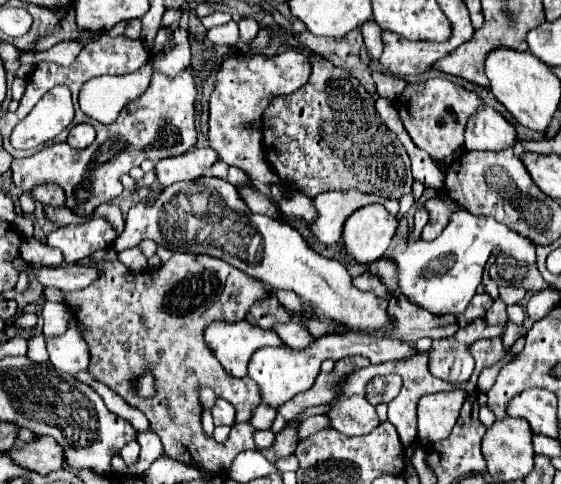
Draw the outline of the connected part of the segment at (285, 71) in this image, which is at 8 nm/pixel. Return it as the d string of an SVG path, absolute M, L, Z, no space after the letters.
M288 50L282 52L282 56L238 56L236 52L228 52L224 54L224 60L220 64L220 70L216 74L216 84L214 84L214 92L210 94L210 118L208 118L208 140L210 140L210 148L216 150L216 154L220 156L220 160L224 160L228 166L238 166L242 168L250 180L254 182L264 182L264 184L284 184L280 182L280 178L276 176L276 172L272 172L272 166L268 164L264 150L262 150L262 132L256 130L256 126L260 124L262 112L264 108L270 104L270 100L274 96L280 94L292 94L296 92L300 86L304 86L308 82L312 66L308 64L308 56L300 50Z

